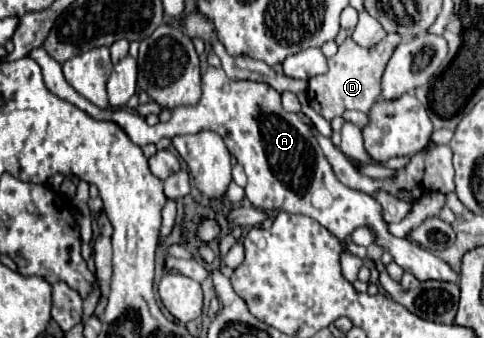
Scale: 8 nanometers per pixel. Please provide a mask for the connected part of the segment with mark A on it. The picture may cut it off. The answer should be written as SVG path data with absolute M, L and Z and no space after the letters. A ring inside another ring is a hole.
M42 47L36 51L30 51L30 57L40 65L44 83L48 91L52 91L56 97L72 103L92 119L100 121L112 121L116 123L136 145L144 147L148 143L158 143L162 137L176 137L210 129L216 131L230 155L236 157L236 161L244 167L248 185L246 185L246 199L262 211L288 211L288 213L302 213L312 219L316 219L320 225L328 227L340 241L346 241L348 235L358 227L368 227L374 231L376 239L374 243L386 251L390 251L394 263L398 263L404 271L412 273L418 281L438 279L438 281L458 281L458 275L436 255L428 253L420 245L416 245L410 239L398 239L388 231L388 223L382 219L382 207L380 203L362 191L350 189L344 183L340 183L332 171L332 165L328 159L324 159L324 153L320 151L320 145L316 137L312 135L310 127L296 115L282 109L282 95L268 87L266 83L256 81L236 81L226 77L222 67L208 67L208 71L202 75L202 99L196 107L178 107L172 111L168 123L158 123L150 127L138 113L126 111L126 109L100 109L92 105L88 99L84 99L80 93L76 93L62 75L62 65L56 63ZM318 189L328 189L332 195L332 203L326 209L318 209L312 203L312 195Z

